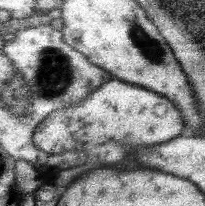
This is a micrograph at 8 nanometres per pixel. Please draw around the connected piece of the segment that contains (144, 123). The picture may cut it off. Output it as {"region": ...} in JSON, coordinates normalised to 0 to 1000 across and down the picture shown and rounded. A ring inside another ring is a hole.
{"region":[[[551,379],[522,413],[498,413],[502,432],[444,451],[444,471],[415,500],[385,500],[337,529],[302,519],[273,529],[205,602],[185,607],[180,636],[166,646],[166,699],[229,743],[293,748],[346,723],[405,723],[405,704],[424,704],[424,743],[444,762],[502,762],[502,782],[522,782],[512,801],[571,801],[561,782],[620,782],[620,762],[639,762],[639,743],[620,723],[639,723],[639,704],[766,704],[766,694],[805,694],[873,665],[902,626],[907,587],[888,539],[795,456],[766,451],[756,437],[668,417],[639,398]],[[805,510],[805,558],[766,558],[766,529]]]}

